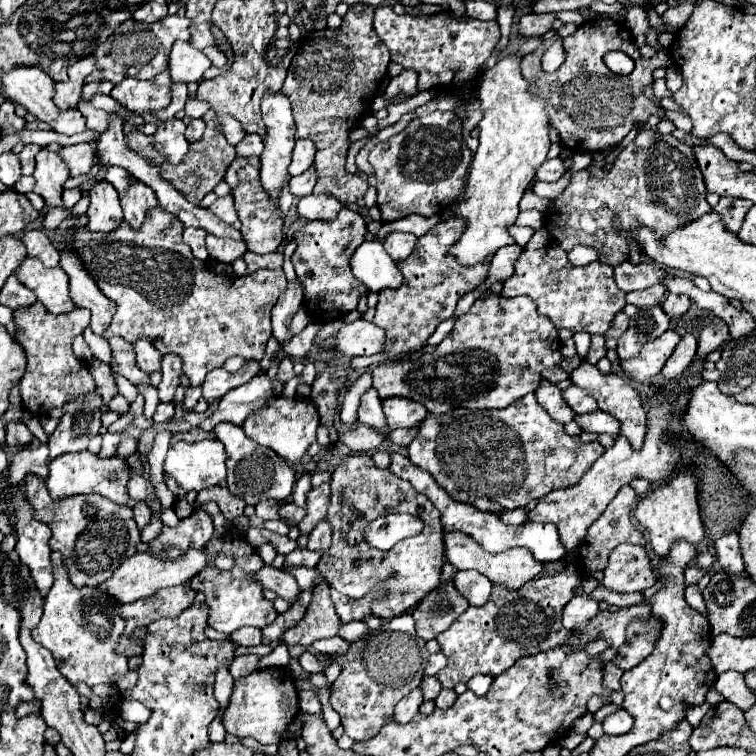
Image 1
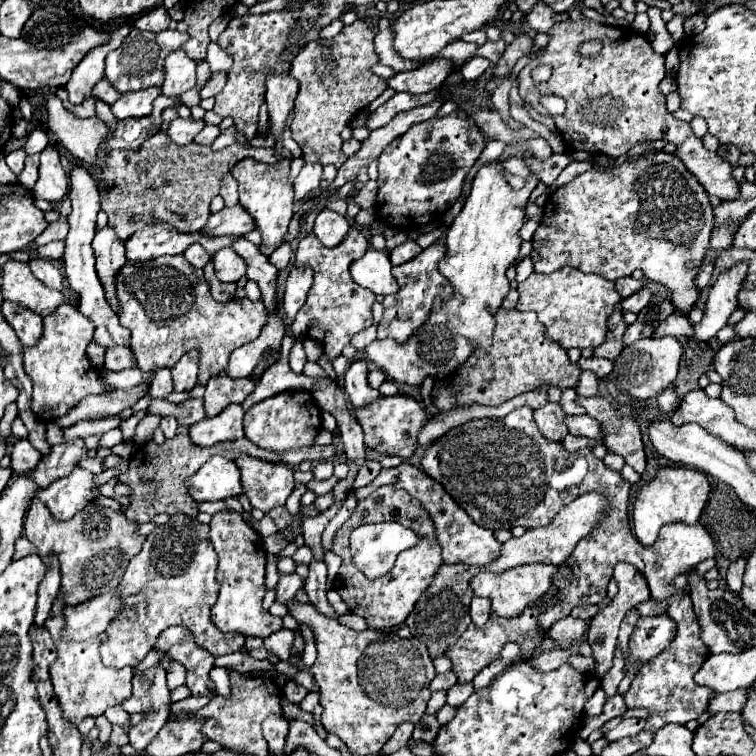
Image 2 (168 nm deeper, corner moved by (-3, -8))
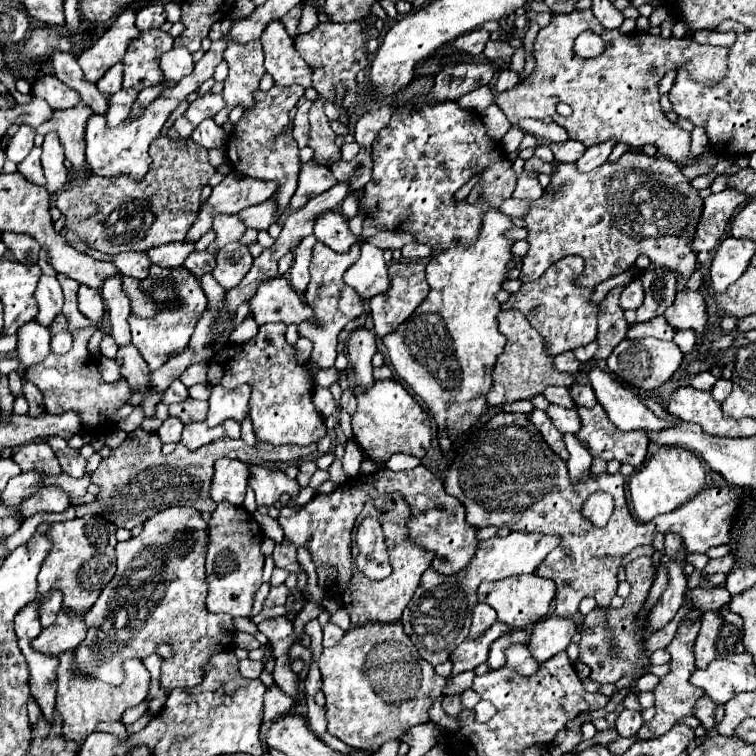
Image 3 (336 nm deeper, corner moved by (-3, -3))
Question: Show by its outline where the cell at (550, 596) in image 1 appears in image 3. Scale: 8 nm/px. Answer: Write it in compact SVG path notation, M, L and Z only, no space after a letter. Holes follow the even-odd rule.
M495 621L495 625L491 625L479 639L465 639L449 657L451 663L453 663L453 673L451 675L463 673L463 671L473 671L477 665L485 663L491 643L507 631L511 631L511 627Z

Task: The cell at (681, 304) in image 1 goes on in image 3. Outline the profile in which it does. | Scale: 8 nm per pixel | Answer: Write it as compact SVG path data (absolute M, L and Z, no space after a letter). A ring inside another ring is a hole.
M655 317L647 323L637 323L629 329L627 337L631 339L641 339L641 337L657 337L657 339L673 339L675 329L667 323L665 317Z

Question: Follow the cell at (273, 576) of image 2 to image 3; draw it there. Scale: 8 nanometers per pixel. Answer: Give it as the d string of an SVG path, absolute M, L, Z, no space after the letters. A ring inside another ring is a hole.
M263 583L263 585L259 587L259 591L257 591L257 595L255 595L253 609L251 615L248 618L252 619L262 611L263 601L265 601L265 597L267 597L267 593L269 593L269 583Z

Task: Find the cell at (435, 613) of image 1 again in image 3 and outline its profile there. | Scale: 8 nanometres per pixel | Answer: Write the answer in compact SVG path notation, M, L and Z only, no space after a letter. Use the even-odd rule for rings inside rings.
M513 531L507 537L493 537L487 541L481 541L475 557L471 563L455 573L455 575L439 575L433 567L429 567L423 577L421 585L415 591L413 599L403 611L401 623L405 627L405 633L415 643L415 649L423 659L427 659L433 667L439 663L445 663L455 647L463 643L469 635L471 625L471 609L477 603L477 587L483 579L497 581L511 575L521 573L533 573L545 559L547 553L551 553L559 543L561 535L543 535L543 533L519 533Z

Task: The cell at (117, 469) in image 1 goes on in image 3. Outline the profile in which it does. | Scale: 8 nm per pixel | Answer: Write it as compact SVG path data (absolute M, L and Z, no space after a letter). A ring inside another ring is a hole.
M43 487L35 495L27 497L21 503L23 517L31 517L39 511L53 511L63 513L71 505L71 495L61 487Z

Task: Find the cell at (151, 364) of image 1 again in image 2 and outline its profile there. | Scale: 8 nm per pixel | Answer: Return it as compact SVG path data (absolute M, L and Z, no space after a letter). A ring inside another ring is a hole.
M169 368L155 370L155 376L153 376L151 388L149 388L149 396L151 398L167 398L171 392L173 392L173 380L171 380Z

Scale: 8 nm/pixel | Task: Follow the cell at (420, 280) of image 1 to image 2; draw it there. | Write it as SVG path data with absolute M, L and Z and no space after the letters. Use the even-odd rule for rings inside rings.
M433 244L425 248L419 256L415 256L415 260L409 260L407 264L393 268L393 276L399 284L399 292L383 300L385 312L377 326L377 338L393 338L397 342L407 340L411 332L415 332L415 328L419 328L419 324L423 324L423 320L427 320L427 316L431 314L433 298L451 296L451 284L447 284L447 278L443 278L437 270L437 262L443 258L443 254L445 254L445 246Z

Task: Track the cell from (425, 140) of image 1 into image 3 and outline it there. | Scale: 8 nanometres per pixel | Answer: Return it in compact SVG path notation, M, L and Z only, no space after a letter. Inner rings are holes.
M419 77L393 101L395 113L373 143L373 179L365 187L363 209L369 217L375 217L381 229L409 231L419 243L427 243L439 253L451 247L471 245L479 235L485 207L479 202L469 204L466 199L453 201L457 189L473 173L483 169L483 195L491 207L499 207L503 199L513 195L517 177L501 145L487 137L479 113L465 111L455 101L423 107L415 113L399 113L401 103L425 95L431 87L433 77Z

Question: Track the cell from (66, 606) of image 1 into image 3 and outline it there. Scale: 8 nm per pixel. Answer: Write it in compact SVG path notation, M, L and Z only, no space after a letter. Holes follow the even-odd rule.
M73 651L59 655L57 711L63 719L63 727L61 727L63 737L69 741L79 741L79 739L85 739L89 733L93 733L93 729L99 721L119 721L121 713L127 707L133 707L133 705L139 705L141 701L145 701L147 689L149 689L149 673L139 659L127 659L127 663L123 663L125 679L119 687L115 687L115 685L95 679L93 675L83 675L83 671L75 671L73 655L75 655Z

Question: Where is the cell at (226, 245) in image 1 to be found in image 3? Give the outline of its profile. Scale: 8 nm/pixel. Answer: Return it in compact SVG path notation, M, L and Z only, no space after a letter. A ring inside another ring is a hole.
M229 243L215 255L217 267L213 269L213 277L221 283L225 289L233 289L239 285L239 281L247 275L251 269L253 257L249 249L241 243Z

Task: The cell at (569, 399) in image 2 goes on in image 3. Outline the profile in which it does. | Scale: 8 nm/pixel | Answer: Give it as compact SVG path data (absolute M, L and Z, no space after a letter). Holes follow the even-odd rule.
M547 387L545 391L543 391L543 395L547 397L547 401L549 403L555 403L555 405L561 405L561 407L565 407L565 409L571 409L571 407L575 407L575 403L573 403L573 399L571 399L571 393L569 393L569 387Z

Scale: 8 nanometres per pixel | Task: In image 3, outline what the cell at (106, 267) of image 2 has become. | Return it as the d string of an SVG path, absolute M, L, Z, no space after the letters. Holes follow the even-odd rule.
M121 275L109 277L103 281L103 287L99 289L103 295L103 303L109 311L109 323L113 329L113 339L117 345L129 345L131 343L131 333L129 333L129 323L127 315L131 311L131 301L127 295L123 295L123 285L121 285Z

